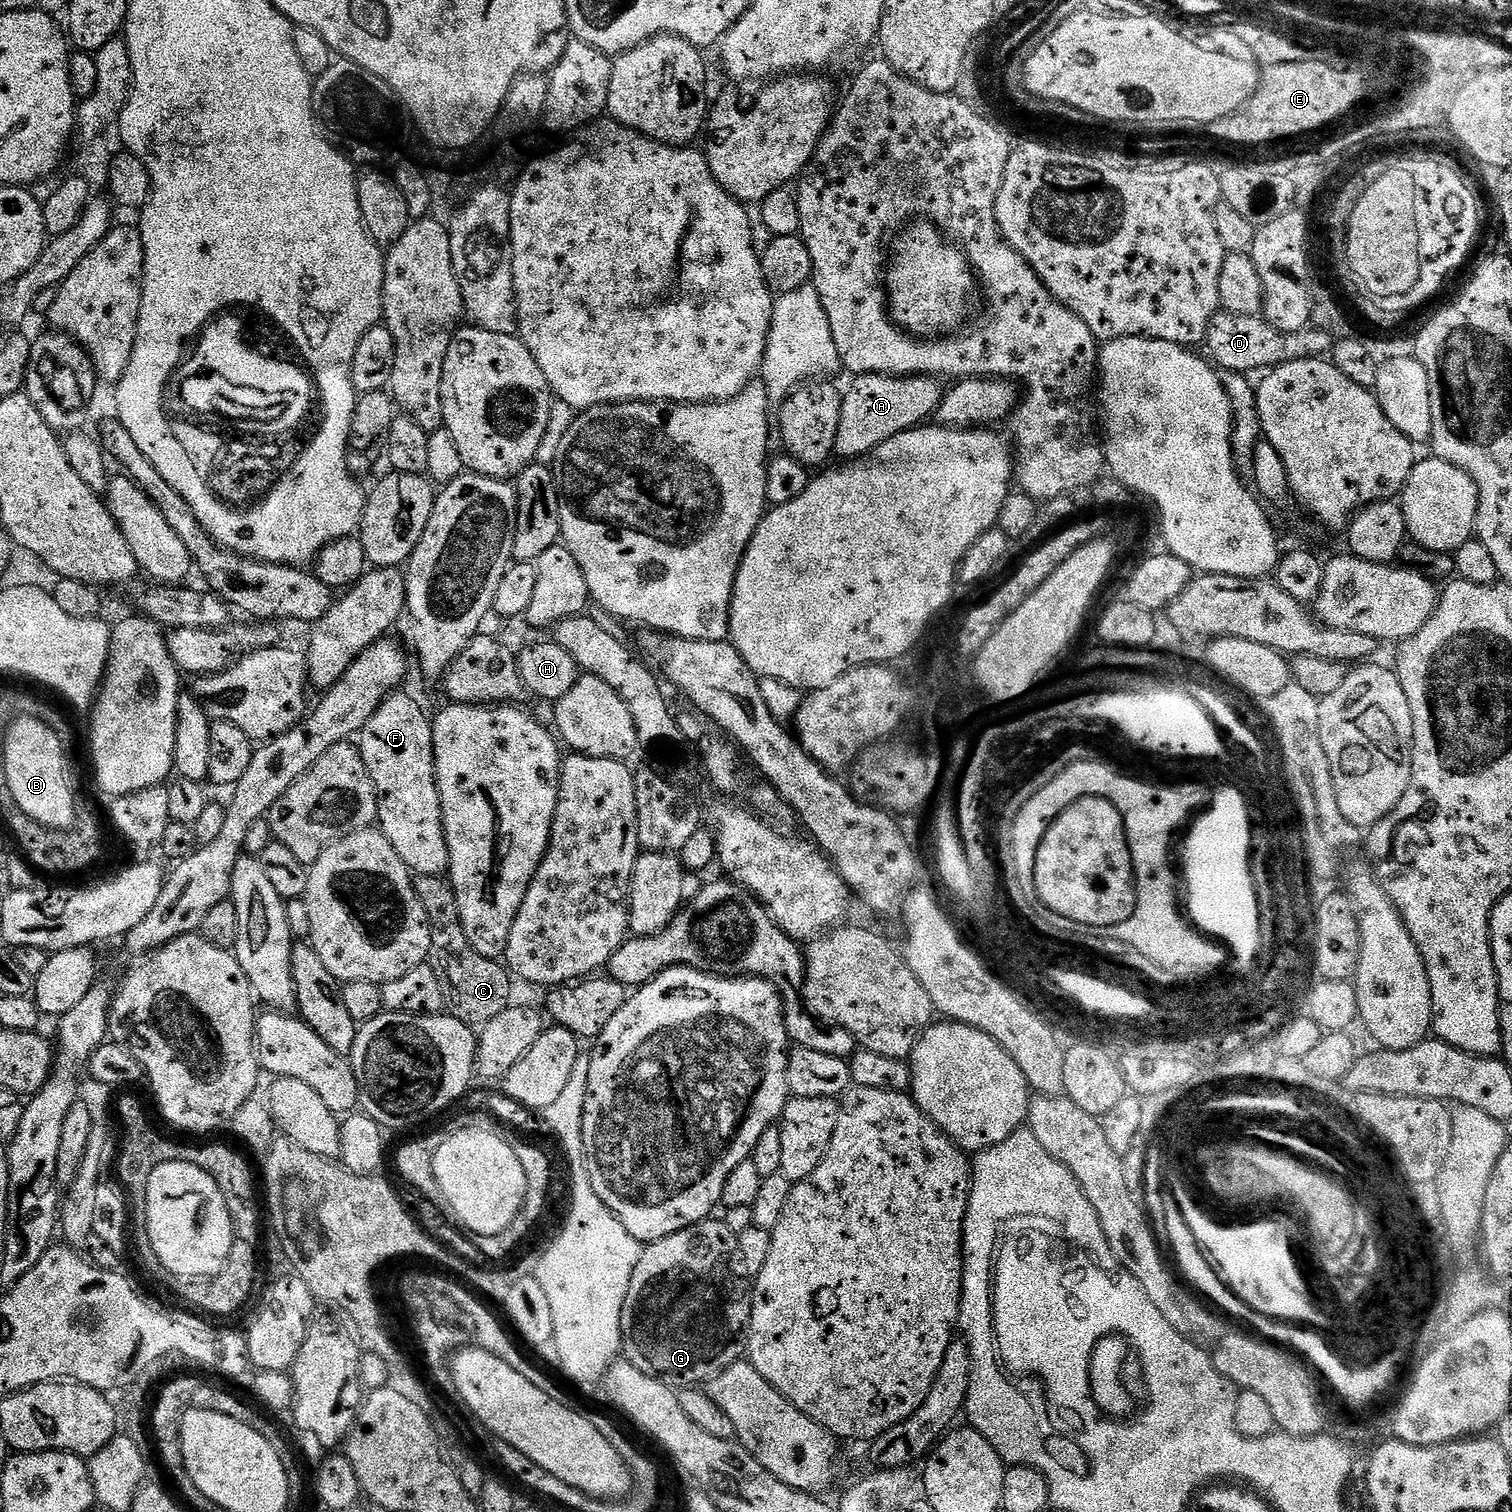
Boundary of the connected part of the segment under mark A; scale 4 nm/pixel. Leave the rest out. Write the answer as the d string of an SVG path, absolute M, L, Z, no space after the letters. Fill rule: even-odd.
M866 374L851 381L838 418L838 436L835 455L840 458L859 458L873 452L882 442L911 428L921 427L924 420L933 417L945 389L935 376L883 376Z

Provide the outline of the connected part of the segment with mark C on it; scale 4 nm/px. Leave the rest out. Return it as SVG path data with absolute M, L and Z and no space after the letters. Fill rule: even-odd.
M444 874L416 876L412 885L422 906L428 909L432 945L427 963L432 965L438 983L442 986L445 1009L469 1026L483 1026L490 1022L490 1018L498 1018L498 1014L510 1006L511 1000L508 999L512 996L513 977L499 959L478 954L470 938L466 938L451 879Z

